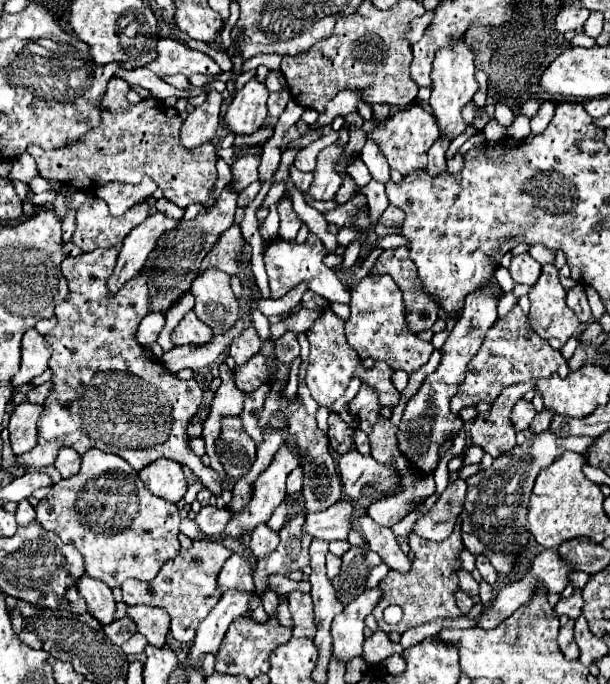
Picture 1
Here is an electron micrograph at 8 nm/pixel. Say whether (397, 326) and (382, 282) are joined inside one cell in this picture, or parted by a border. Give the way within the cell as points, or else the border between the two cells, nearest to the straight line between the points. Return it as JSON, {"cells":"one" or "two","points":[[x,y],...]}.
{"cells":"one","points":[[396,305]]}

